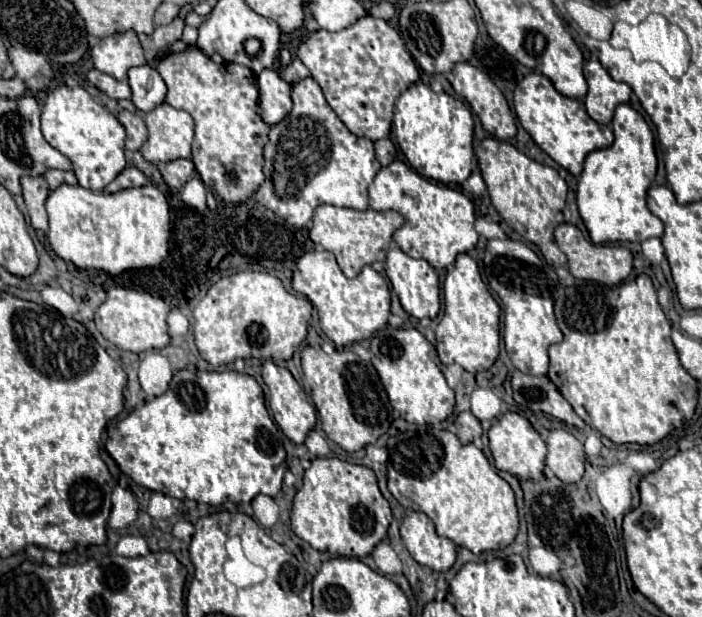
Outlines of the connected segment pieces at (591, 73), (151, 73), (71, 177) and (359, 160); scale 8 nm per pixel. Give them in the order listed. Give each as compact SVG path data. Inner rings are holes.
M590 59L584 65L584 77L588 83L586 111L588 115L602 125L608 125L614 115L614 107L630 99L630 85L614 81L610 73L600 65L598 59Z
M132 67L128 71L128 85L132 89L132 103L136 105L136 109L146 113L164 103L166 85L154 67Z
M50 169L44 173L48 185L50 185L50 191L56 191L60 185L68 183L68 185L78 185L76 181L76 175L72 171L58 171L58 169Z
M308 77L302 79L292 87L292 111L270 129L270 141L264 147L264 183L256 193L256 201L274 213L278 213L286 223L294 227L308 227L314 209L322 203L348 207L356 211L368 209L368 185L372 183L374 175L380 171L380 163L374 157L374 143L362 137L352 135L346 125L338 119L338 115L326 105L320 85Z

